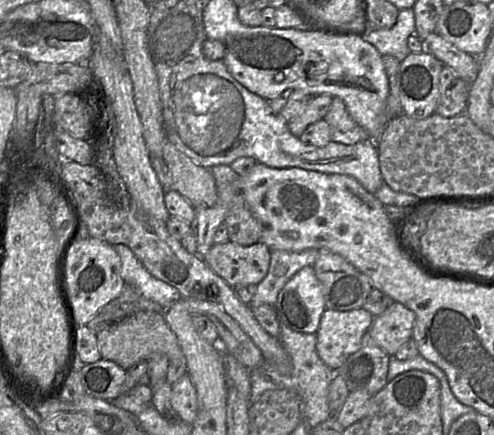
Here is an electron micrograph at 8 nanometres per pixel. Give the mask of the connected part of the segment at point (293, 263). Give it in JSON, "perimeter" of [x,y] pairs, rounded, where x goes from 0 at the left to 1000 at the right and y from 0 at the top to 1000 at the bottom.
{"perimeter":[[[640,572],[609,579],[557,575],[549,579],[538,634],[518,655],[518,671],[502,701],[522,706],[532,699],[555,701],[575,655],[611,616],[632,611],[646,589]]]}

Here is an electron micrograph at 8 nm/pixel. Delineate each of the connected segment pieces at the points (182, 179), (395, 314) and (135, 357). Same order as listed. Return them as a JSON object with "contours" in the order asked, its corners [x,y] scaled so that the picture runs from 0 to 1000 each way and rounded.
{"contours":[[[[336,308],[330,366],[346,395],[346,432],[377,455],[393,478],[427,476],[437,467],[441,430],[425,389],[399,379],[362,347],[336,317]]],[[[798,694],[777,720],[757,729],[743,775],[787,818],[832,782],[840,720],[818,701]]],[[[277,717],[200,761],[196,786],[204,821],[251,848],[273,841],[314,811],[336,816],[342,830],[364,823],[370,814],[354,768],[334,738],[332,717]]]]}

